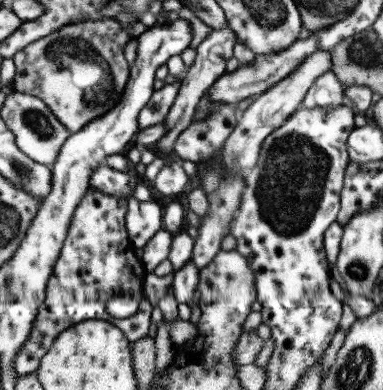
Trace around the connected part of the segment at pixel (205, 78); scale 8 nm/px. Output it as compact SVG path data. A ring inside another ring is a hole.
M232 27L225 29L212 29L209 35L195 48L198 52L194 66L187 68L184 73L182 87L180 87L179 95L176 103L170 109L170 114L166 117L167 133L162 140L156 142L158 149L162 151L164 161L172 160L176 156L175 144L177 138L192 123L194 123L194 114L196 114L196 104L202 100L202 96L207 92L222 76L227 74L227 65L230 59L234 57L234 48L238 44L237 32Z

